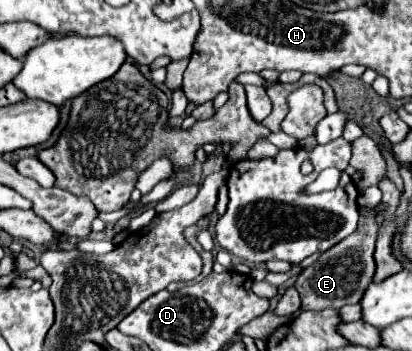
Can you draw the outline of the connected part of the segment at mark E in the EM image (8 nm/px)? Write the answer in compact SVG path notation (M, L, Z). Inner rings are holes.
M376 212L370 218L360 218L358 230L326 250L318 262L308 266L296 278L296 290L302 298L302 310L324 310L324 308L342 308L346 304L358 304L364 290L374 278L374 246L376 246Z

